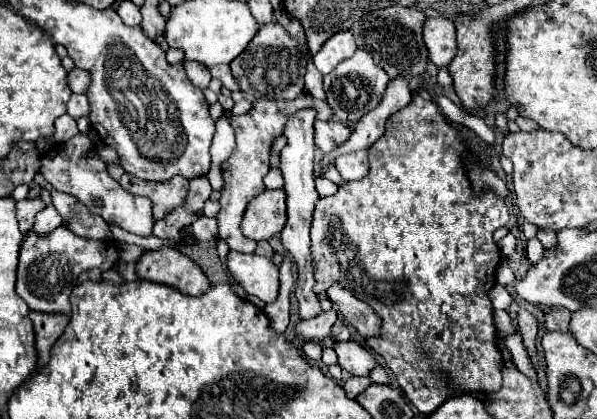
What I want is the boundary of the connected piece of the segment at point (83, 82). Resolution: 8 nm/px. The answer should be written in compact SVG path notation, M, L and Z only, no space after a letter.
M72 69L68 73L68 85L70 85L72 93L86 93L86 89L90 85L90 73L86 73L84 69Z

